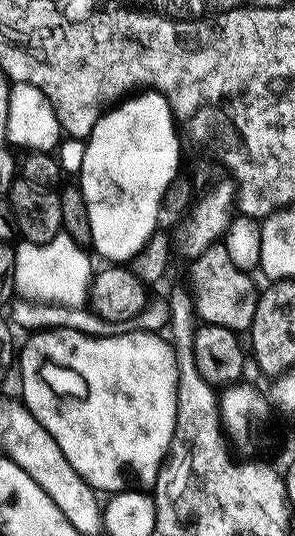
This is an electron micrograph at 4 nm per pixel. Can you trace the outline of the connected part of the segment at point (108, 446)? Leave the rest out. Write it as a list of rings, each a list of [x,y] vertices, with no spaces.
[[[57,328],[55,330],[42,330],[34,332],[31,339],[23,347],[23,352],[17,355],[17,371],[23,374],[23,395],[21,402],[31,411],[37,419],[49,431],[60,445],[62,453],[73,469],[88,483],[96,492],[114,493],[128,489],[151,489],[154,488],[158,479],[159,470],[170,449],[171,438],[175,432],[177,421],[177,385],[178,365],[175,363],[175,350],[172,344],[163,335],[154,331],[135,331],[117,336],[86,335],[84,332],[73,329]]]

